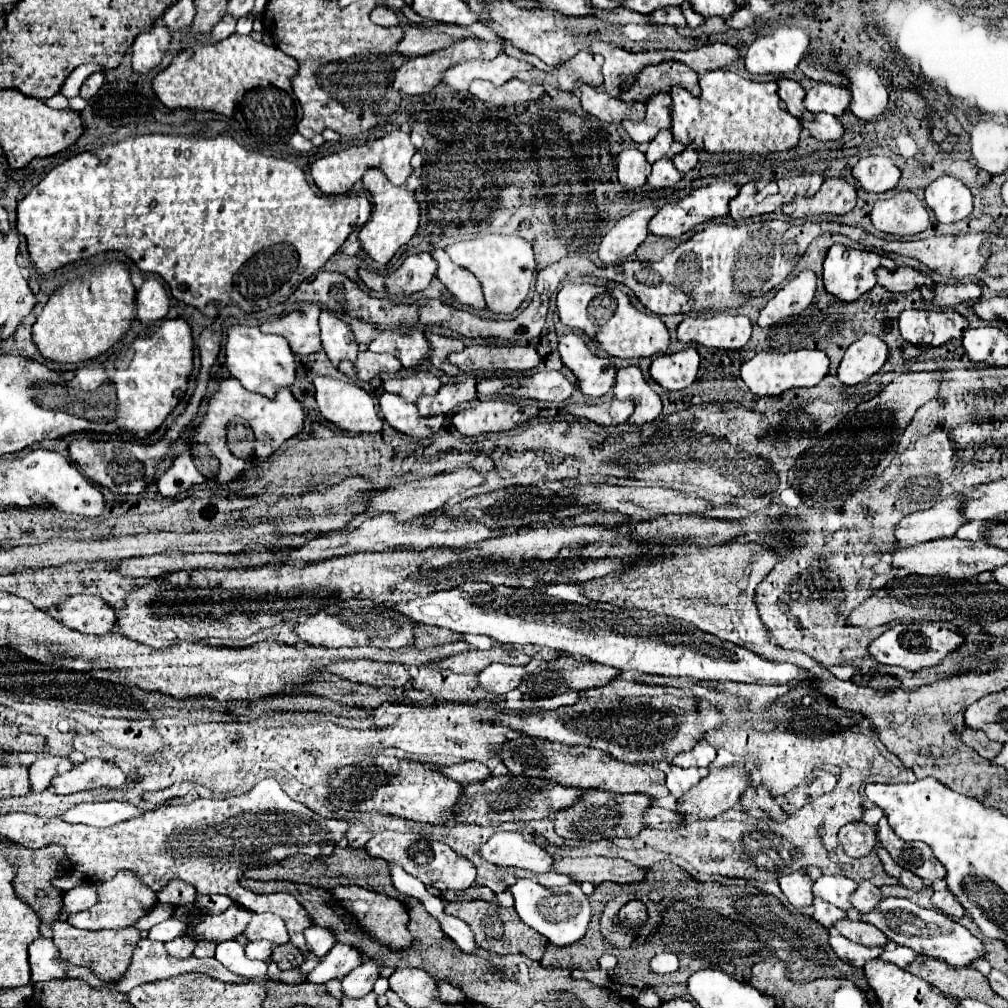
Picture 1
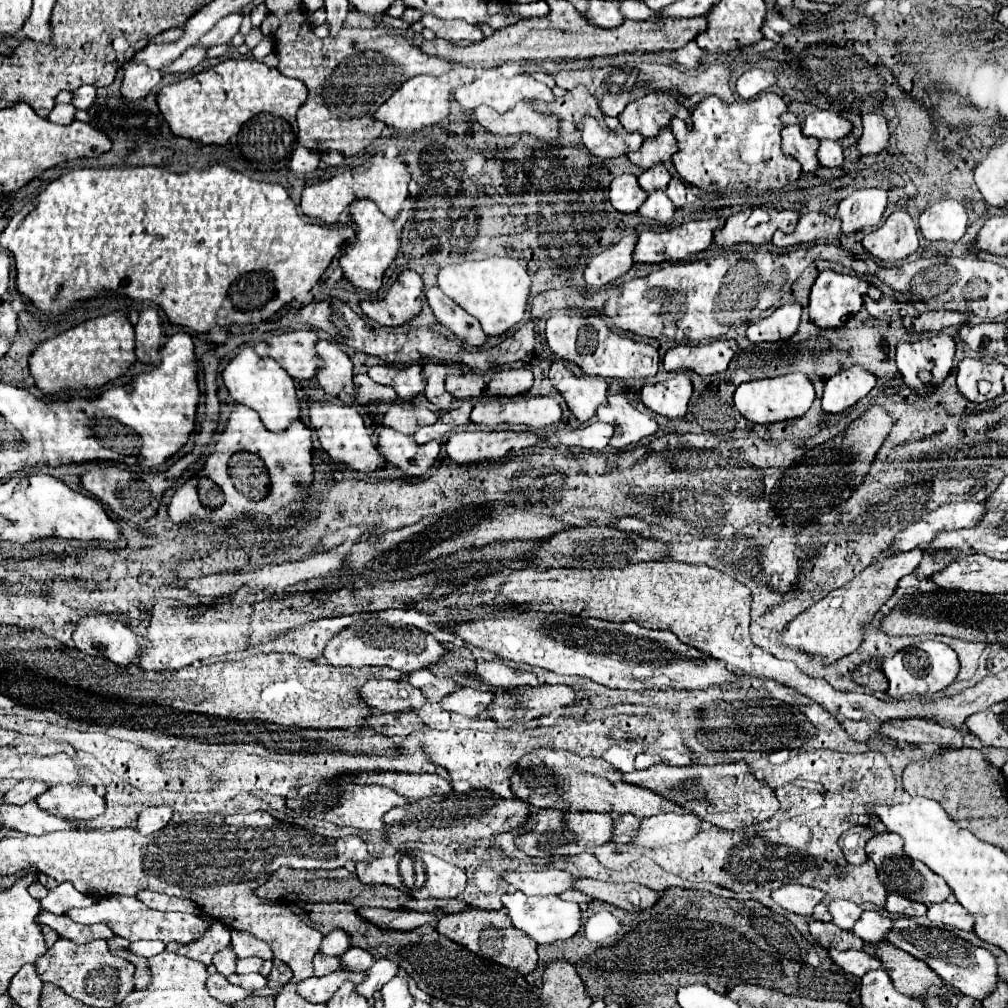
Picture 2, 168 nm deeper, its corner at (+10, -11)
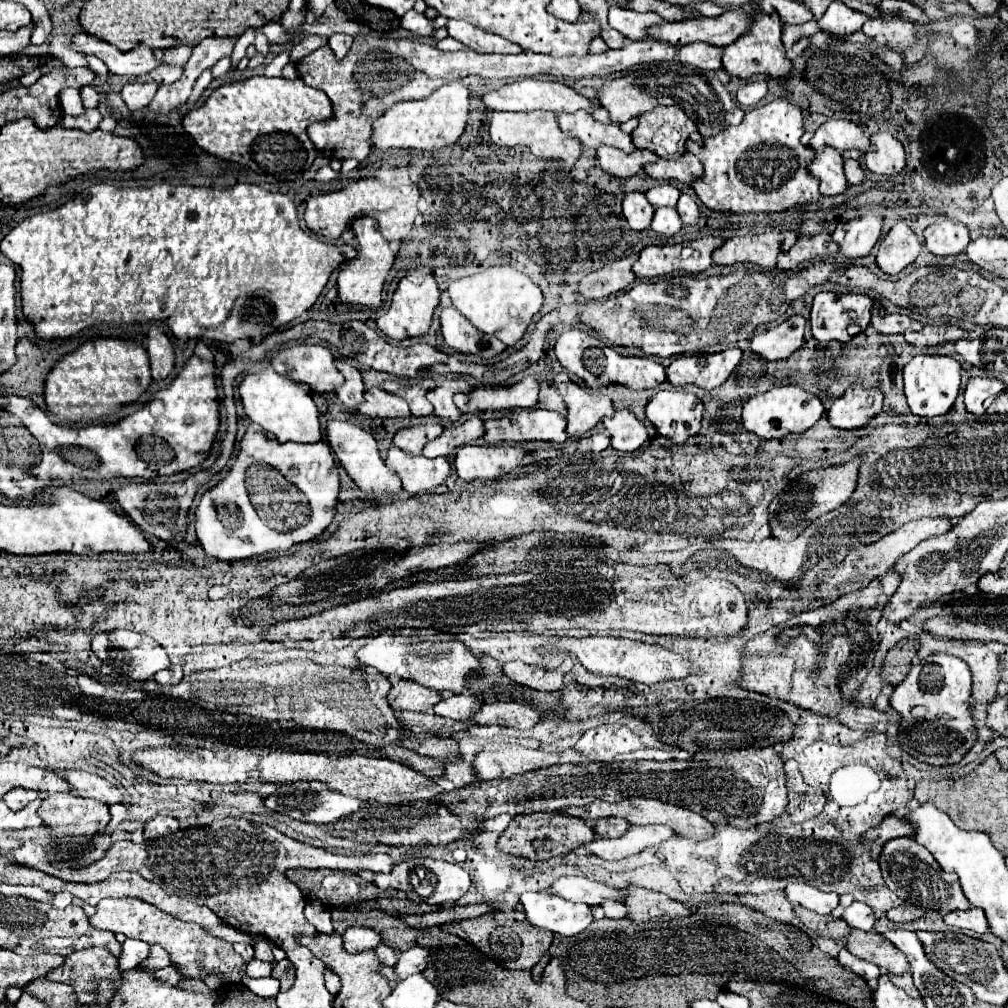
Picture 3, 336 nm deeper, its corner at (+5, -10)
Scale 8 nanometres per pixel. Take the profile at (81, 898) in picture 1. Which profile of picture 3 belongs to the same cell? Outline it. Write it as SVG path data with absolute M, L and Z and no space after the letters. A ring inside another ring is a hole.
M129 898L101 900L101 904L97 906L97 914L91 916L89 922L91 922L91 926L95 924L95 928L101 928L101 930L121 932L129 938L137 938L147 944L159 944L171 956L171 964L183 974L183 978L203 980L205 976L215 974L227 982L239 982L243 972L247 972L249 978L267 978L267 976L271 976L271 970L273 970L273 964L261 962L255 958L251 962L247 962L247 970L245 970L245 960L233 950L233 946L229 942L209 936L197 924L181 922L181 920L161 912L159 908L155 908L147 902L135 900L135 898L131 898L131 900Z

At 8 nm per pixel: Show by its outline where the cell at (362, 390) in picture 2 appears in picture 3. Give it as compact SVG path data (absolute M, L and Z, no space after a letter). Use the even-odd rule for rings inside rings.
M371 388L365 392L365 404L359 406L359 412L369 418L409 418L409 406L403 398L393 396L385 390Z

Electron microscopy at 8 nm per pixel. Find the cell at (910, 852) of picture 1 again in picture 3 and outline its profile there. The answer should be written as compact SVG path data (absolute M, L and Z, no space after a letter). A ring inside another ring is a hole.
M895 838L885 844L883 854L879 858L881 864L881 874L885 878L885 884L903 900L909 904L915 904L919 908L929 908L929 910L939 910L943 914L953 912L953 910L967 910L969 900L965 898L959 878L955 874L945 872L937 860L931 856L931 852L915 842L913 838Z

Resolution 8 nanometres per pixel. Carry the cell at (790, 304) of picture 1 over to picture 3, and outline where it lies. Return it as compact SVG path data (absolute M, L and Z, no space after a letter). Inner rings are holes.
M791 316L789 320L769 328L767 332L755 332L751 340L751 350L771 362L785 360L803 346L803 330L805 318Z

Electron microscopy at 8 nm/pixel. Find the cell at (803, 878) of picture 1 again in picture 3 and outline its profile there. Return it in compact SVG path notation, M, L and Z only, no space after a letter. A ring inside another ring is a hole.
M805 882L789 884L785 888L785 894L793 904L799 904L799 906L803 906L807 910L813 910L813 912L819 912L819 914L831 914L839 904L837 894L821 892L821 890L809 886Z

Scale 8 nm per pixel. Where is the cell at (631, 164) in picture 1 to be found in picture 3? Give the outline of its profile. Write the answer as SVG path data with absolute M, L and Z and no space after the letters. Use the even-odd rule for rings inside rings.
M639 192L625 194L625 200L623 200L623 216L627 218L631 230L637 230L637 232L647 230L651 226L653 212L655 212L655 208L647 202L645 194L639 194Z

